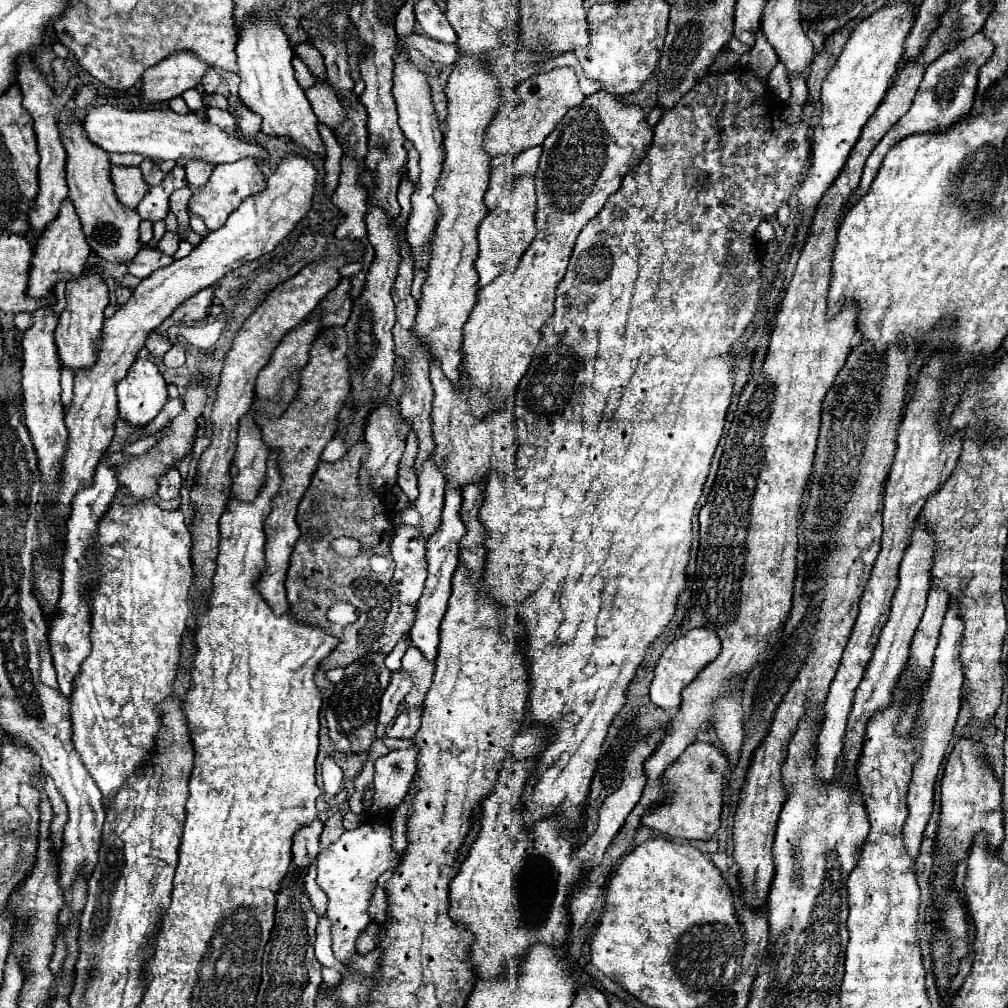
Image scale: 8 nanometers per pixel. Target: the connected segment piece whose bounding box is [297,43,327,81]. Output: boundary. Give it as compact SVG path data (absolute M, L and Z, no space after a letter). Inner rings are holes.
M301 43L297 47L297 55L308 66L314 78L326 81L326 68L321 53L311 43Z

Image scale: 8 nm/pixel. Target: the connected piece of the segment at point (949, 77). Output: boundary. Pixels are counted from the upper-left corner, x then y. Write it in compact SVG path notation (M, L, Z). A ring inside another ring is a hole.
M977 31L973 37L961 41L953 51L943 53L937 61L929 63L925 69L925 77L915 93L913 105L911 109L887 131L887 135L879 141L879 145L875 147L875 151L869 155L867 163L865 163L865 171L859 183L859 195L867 195L869 187L885 159L885 155L889 153L889 149L899 143L901 139L913 135L913 133L941 133L945 129L949 129L955 121L959 123L963 117L969 115L971 107L973 107L973 99L975 99L975 89L977 89L977 73L979 67L993 55L993 43L991 39L987 39L983 35L983 31Z

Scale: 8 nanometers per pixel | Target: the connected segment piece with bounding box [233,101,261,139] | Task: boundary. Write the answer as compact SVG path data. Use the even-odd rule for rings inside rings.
M237 101L237 107L233 113L237 113L237 125L245 139L253 139L261 131L259 115L255 115L255 111L247 111L247 107L243 107L243 103Z

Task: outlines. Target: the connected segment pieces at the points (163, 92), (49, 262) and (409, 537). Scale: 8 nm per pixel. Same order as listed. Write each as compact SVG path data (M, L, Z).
M177 51L143 75L139 103L151 105L171 101L183 91L197 87L205 71L207 63L199 61L191 51Z
M65 199L59 215L53 219L53 223L47 225L47 231L43 231L43 237L39 237L35 243L35 255L33 255L33 267L31 267L27 295L45 297L49 293L49 289L55 287L57 281L69 281L73 277L79 277L85 271L89 253L91 253L91 249L85 241L75 207L69 199Z
M399 525L395 529L393 541L391 541L391 557L395 561L395 573L393 583L399 591L399 599L405 605L415 605L423 583L427 577L427 561L425 561L425 541L421 539L421 533L417 527L411 525Z

